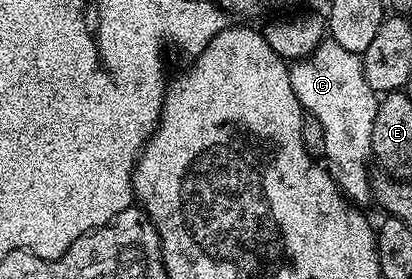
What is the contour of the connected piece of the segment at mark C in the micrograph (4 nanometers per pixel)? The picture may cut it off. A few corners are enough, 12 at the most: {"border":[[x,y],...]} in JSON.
{"border":[[323,38],[289,64],[324,129],[324,159],[355,205],[372,199],[379,96],[361,58]]}

